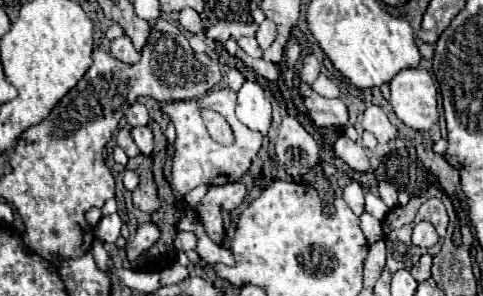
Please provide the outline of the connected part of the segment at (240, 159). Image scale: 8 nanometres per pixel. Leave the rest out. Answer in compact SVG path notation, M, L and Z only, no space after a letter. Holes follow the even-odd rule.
M228 88L208 92L200 100L160 102L160 110L172 120L172 124L176 128L176 154L172 160L172 186L182 196L186 196L192 188L196 188L200 184L214 186L214 184L226 184L226 182L240 180L240 176L250 168L252 158L258 154L258 150L262 146L262 134L252 132L244 124L238 122L236 114L234 114L234 102L236 102L236 92L232 92ZM200 106L216 110L226 118L226 122L230 124L230 128L234 132L234 144L224 146L210 138L206 126L202 124L200 112L198 112Z

